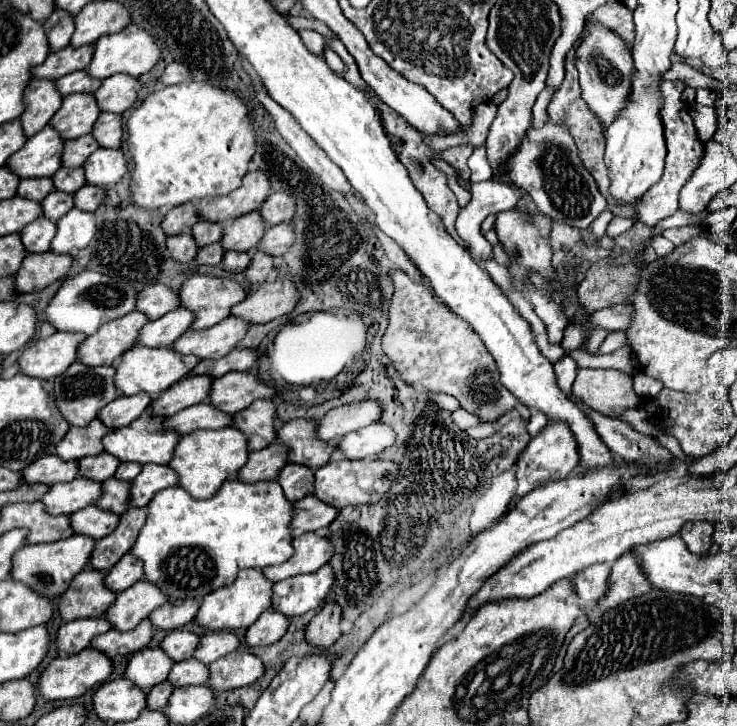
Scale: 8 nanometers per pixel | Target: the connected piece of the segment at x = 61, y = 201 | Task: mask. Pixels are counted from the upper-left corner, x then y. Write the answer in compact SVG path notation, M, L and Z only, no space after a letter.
M54 190L50 196L42 200L44 216L50 218L52 222L58 222L72 206L74 206L74 194L68 194L68 192Z

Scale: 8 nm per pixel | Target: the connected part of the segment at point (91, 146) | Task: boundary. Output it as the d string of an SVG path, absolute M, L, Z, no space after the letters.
M92 134L74 138L74 140L66 140L64 154L62 154L62 166L66 166L66 168L80 168L86 162L86 158L92 152L96 152L98 148L100 146L98 146L98 142L94 140Z

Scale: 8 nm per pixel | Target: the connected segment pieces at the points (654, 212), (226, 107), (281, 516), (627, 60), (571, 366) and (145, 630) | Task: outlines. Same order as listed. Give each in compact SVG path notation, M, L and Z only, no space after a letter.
M664 80L660 84L660 92L662 92L662 98L664 98L662 120L664 120L664 136L666 136L668 156L665 158L662 178L640 198L638 206L636 206L638 218L648 226L656 226L660 220L668 218L670 214L674 214L678 210L678 192L688 182L688 178L698 168L698 164L704 156L704 144L700 142L700 138L696 134L696 128L694 128L694 122L690 118L688 106L680 98L682 90L684 90L684 82L666 82Z
M188 82L188 84L176 84L176 86L166 86L162 90L156 90L152 92L134 112L132 116L128 118L128 124L126 124L126 130L128 130L128 148L130 148L130 158L134 162L134 174L132 174L132 180L136 182L136 188L132 190L132 198L134 198L134 204L138 208L174 208L174 206L180 206L180 204L186 204L186 202L196 202L196 200L202 200L206 196L222 196L222 194L230 194L232 190L236 190L242 182L242 176L248 172L248 162L252 160L254 152L256 152L256 134L254 134L254 118L250 114L250 108L248 104L230 88L220 88L220 86L214 86L214 84L208 84L208 82Z
M230 480L230 482L226 482L226 484L222 486L222 490L220 490L214 498L210 498L210 500L196 500L196 498L192 498L182 486L164 488L164 490L158 492L158 494L152 498L152 502L148 504L148 520L146 520L146 524L144 524L144 528L142 528L142 532L140 532L136 544L132 546L130 552L132 552L136 558L142 558L142 562L144 562L144 578L150 580L152 584L156 584L156 586L158 586L164 594L168 594L172 600L176 600L176 598L202 598L202 596L206 596L206 594L210 594L210 592L214 592L214 590L218 590L218 588L222 588L222 586L232 584L242 568L266 568L266 566L274 566L274 564L286 562L286 560L294 554L294 548L292 548L292 538L294 538L294 536L292 536L292 528L290 528L292 516L294 516L294 504L292 504L290 500L286 500L284 490L282 490L282 486L280 486L276 480L260 480L260 482L252 482L252 484L240 482L240 480Z
M586 22L584 28L586 28L586 36L582 38L576 50L576 70L580 74L582 98L588 102L590 110L594 110L598 118L602 118L602 124L606 128L616 118L618 110L626 104L634 66L626 42L616 32L604 28L598 22Z
M567 354L554 364L557 384L566 395L571 394L572 384L577 375L577 369L577 363Z
M146 618L130 632L110 630L106 634L100 634L98 638L94 638L92 648L106 652L110 658L126 656L126 654L134 654L136 650L146 648L150 644L152 636L154 636L154 628L152 628L152 622L148 622L148 618Z

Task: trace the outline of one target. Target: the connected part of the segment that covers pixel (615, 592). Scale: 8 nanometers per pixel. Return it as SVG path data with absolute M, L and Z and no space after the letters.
M624 554L618 558L612 566L610 578L608 578L608 592L598 600L598 610L604 612L608 608L614 608L634 596L650 592L650 582L646 582L646 576L642 570L638 570L638 560L634 554Z

